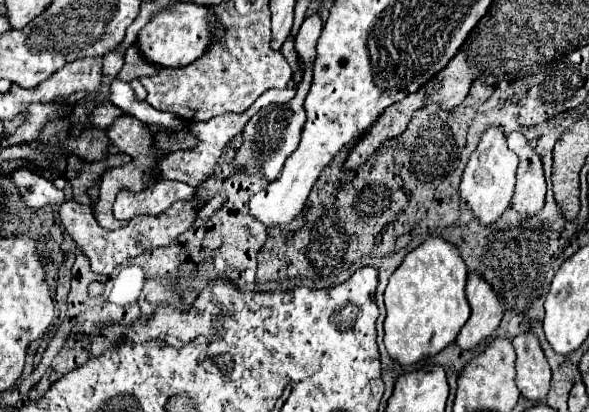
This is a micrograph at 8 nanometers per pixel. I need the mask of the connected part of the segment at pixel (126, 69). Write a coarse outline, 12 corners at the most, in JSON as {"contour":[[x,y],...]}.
{"contour":[[137,45],[125,55],[125,65],[117,73],[121,81],[159,73],[159,67],[141,57]]}

